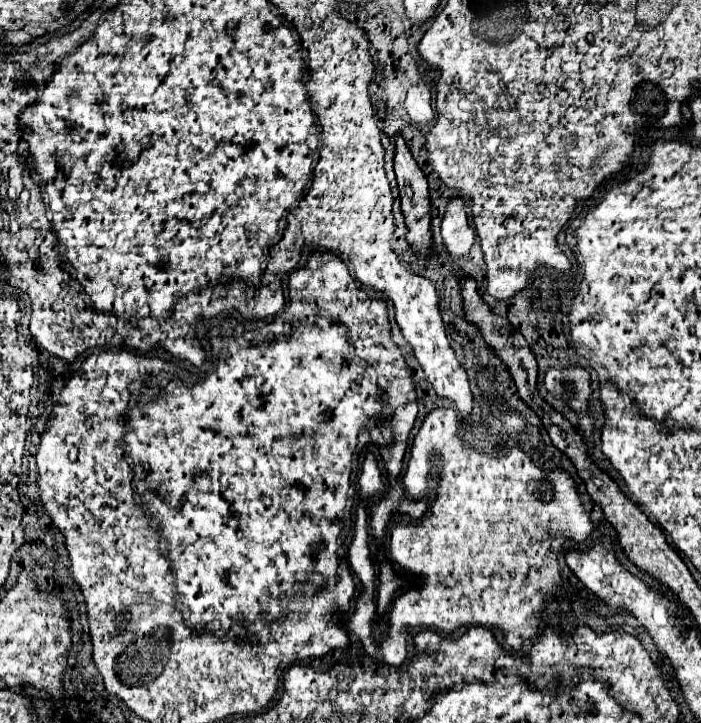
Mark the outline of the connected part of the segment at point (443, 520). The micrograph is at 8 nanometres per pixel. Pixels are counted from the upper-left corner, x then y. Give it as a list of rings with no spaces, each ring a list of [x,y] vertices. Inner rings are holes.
[[[434,409],[426,419],[424,419],[422,426],[420,427],[417,435],[413,441],[412,447],[412,457],[410,457],[410,463],[408,463],[408,469],[412,473],[412,477],[428,477],[424,481],[429,481],[432,477],[437,477],[438,489],[436,489],[436,497],[434,497],[434,505],[431,509],[431,513],[426,515],[426,519],[418,521],[418,523],[402,523],[398,524],[398,527],[393,527],[390,530],[390,541],[389,541],[389,554],[392,561],[396,561],[400,565],[400,569],[404,571],[404,575],[408,573],[416,573],[416,579],[418,579],[418,585],[412,587],[410,591],[402,593],[396,603],[394,603],[394,609],[390,613],[390,627],[388,627],[388,639],[382,641],[378,647],[376,643],[372,643],[371,634],[373,633],[372,619],[374,619],[374,613],[376,613],[376,605],[374,605],[374,587],[370,587],[372,591],[366,595],[360,595],[358,603],[356,603],[356,611],[348,617],[348,629],[352,633],[358,635],[358,639],[362,646],[364,647],[365,652],[374,659],[379,659],[384,665],[400,665],[404,659],[406,659],[406,639],[408,639],[408,629],[440,629],[440,631],[454,631],[454,629],[459,629],[464,626],[471,625],[488,625],[488,627],[496,627],[500,629],[504,635],[506,635],[506,643],[512,647],[512,649],[520,649],[522,647],[522,639],[530,639],[538,633],[538,623],[542,619],[542,613],[538,609],[542,609],[544,605],[544,597],[550,595],[554,591],[554,585],[560,583],[560,569],[558,569],[558,553],[560,549],[564,547],[566,539],[572,539],[572,541],[584,541],[590,533],[592,533],[592,521],[588,517],[588,513],[584,511],[582,503],[580,503],[580,497],[576,493],[576,487],[570,479],[568,473],[556,469],[554,473],[546,473],[542,469],[538,469],[530,457],[524,457],[524,451],[520,451],[520,447],[512,445],[510,447],[504,447],[504,451],[490,451],[490,453],[476,453],[472,451],[470,447],[464,447],[464,443],[458,439],[458,429],[460,429],[460,417],[456,411],[452,409]],[[548,483],[552,489],[554,489],[554,501],[550,503],[544,503],[540,499],[540,487]]]

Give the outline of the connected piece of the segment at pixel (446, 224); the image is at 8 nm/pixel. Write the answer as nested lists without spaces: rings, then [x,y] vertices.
[[[464,197],[448,199],[440,229],[442,229],[444,245],[446,245],[450,255],[454,255],[454,257],[468,255],[468,251],[474,243],[474,231],[468,225],[468,213],[466,213]]]

